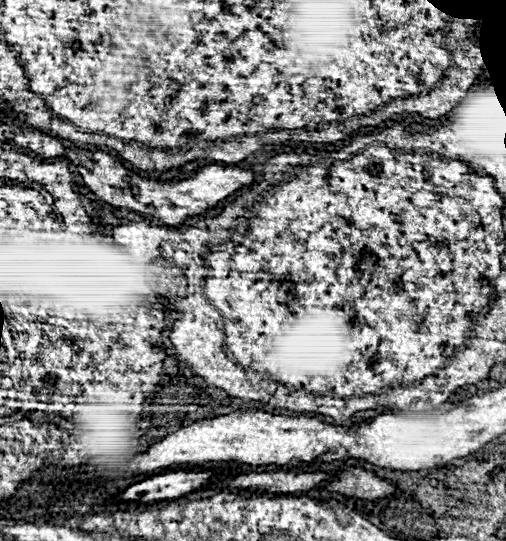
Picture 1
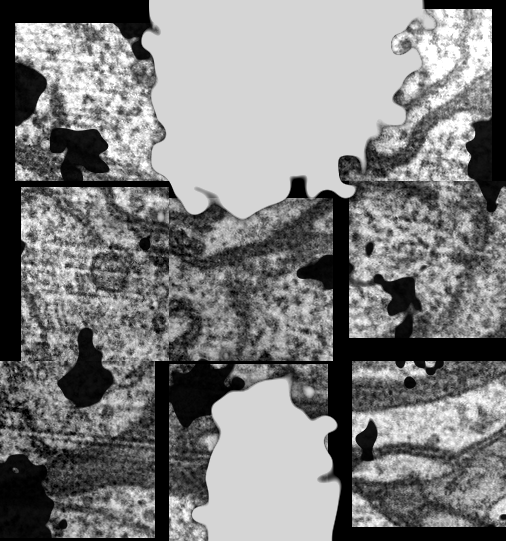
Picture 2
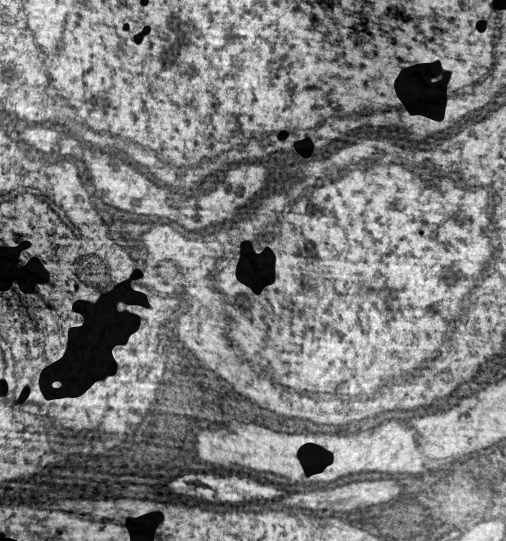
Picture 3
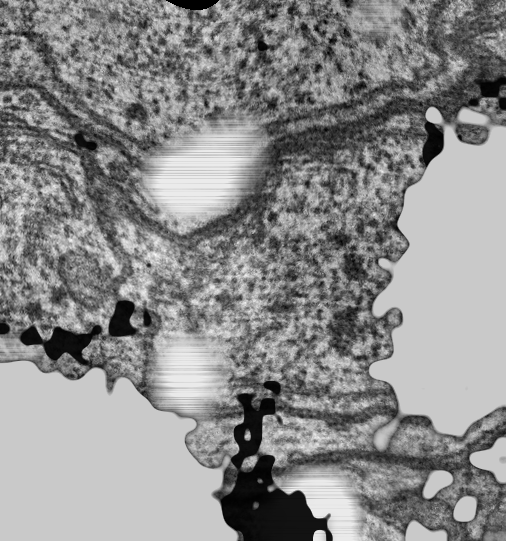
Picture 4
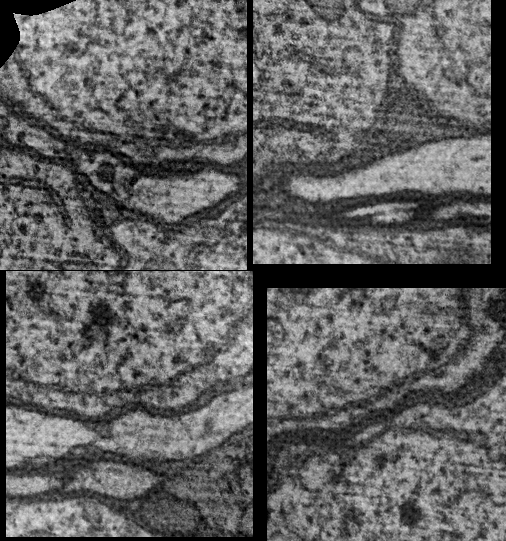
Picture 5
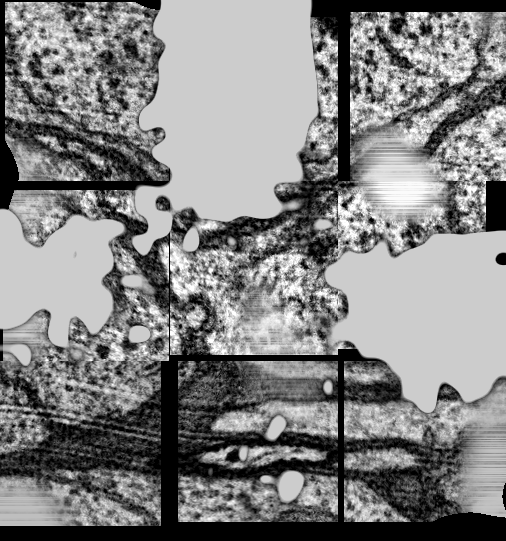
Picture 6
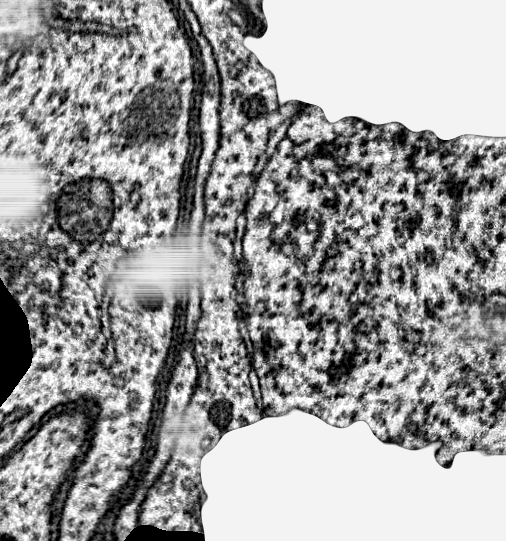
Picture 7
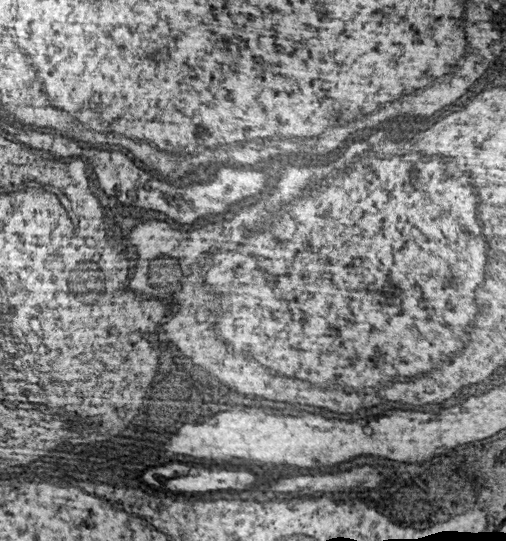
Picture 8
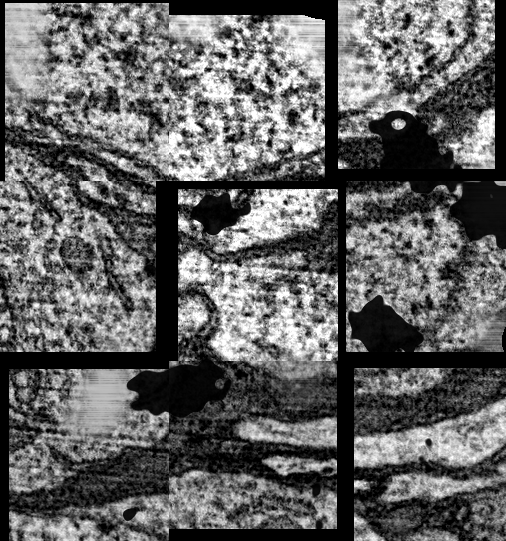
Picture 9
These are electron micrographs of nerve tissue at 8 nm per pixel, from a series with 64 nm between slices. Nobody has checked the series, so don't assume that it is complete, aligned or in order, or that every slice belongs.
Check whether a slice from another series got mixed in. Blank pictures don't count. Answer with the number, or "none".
7

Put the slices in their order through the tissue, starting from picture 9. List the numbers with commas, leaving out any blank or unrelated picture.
9, 2, 6, 3, 8, 1, 5, 4

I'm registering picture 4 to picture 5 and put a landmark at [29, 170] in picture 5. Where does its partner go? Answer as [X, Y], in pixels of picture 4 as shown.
[41, 152]

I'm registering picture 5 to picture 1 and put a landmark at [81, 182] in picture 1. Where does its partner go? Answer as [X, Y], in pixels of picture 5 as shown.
[86, 183]

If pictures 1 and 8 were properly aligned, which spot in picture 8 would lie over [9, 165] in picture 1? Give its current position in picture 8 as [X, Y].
[27, 166]

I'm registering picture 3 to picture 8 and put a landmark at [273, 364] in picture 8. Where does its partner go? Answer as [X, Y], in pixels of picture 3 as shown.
[278, 378]

